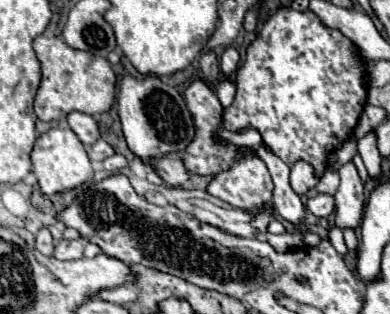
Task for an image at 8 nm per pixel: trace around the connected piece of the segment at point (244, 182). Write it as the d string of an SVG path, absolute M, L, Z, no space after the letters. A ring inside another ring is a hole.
M240 147L240 153L238 157L234 159L234 163L218 173L206 187L206 191L212 195L212 197L218 197L226 203L230 203L232 207L238 207L238 209L244 209L244 211L250 211L252 207L256 207L256 203L268 203L272 199L272 177L270 177L270 171L266 167L266 163L256 155L256 149L252 147Z

